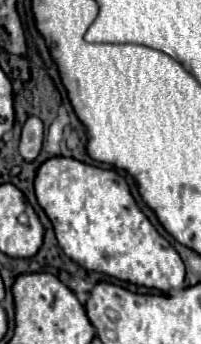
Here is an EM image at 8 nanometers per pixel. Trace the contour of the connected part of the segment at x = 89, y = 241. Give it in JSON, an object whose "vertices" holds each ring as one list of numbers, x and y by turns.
{"vertices":[[53,156,37,168,35,194,55,228,59,246,83,268,161,292,181,288,185,266,179,254,153,228,135,204,127,182,113,170]]}

